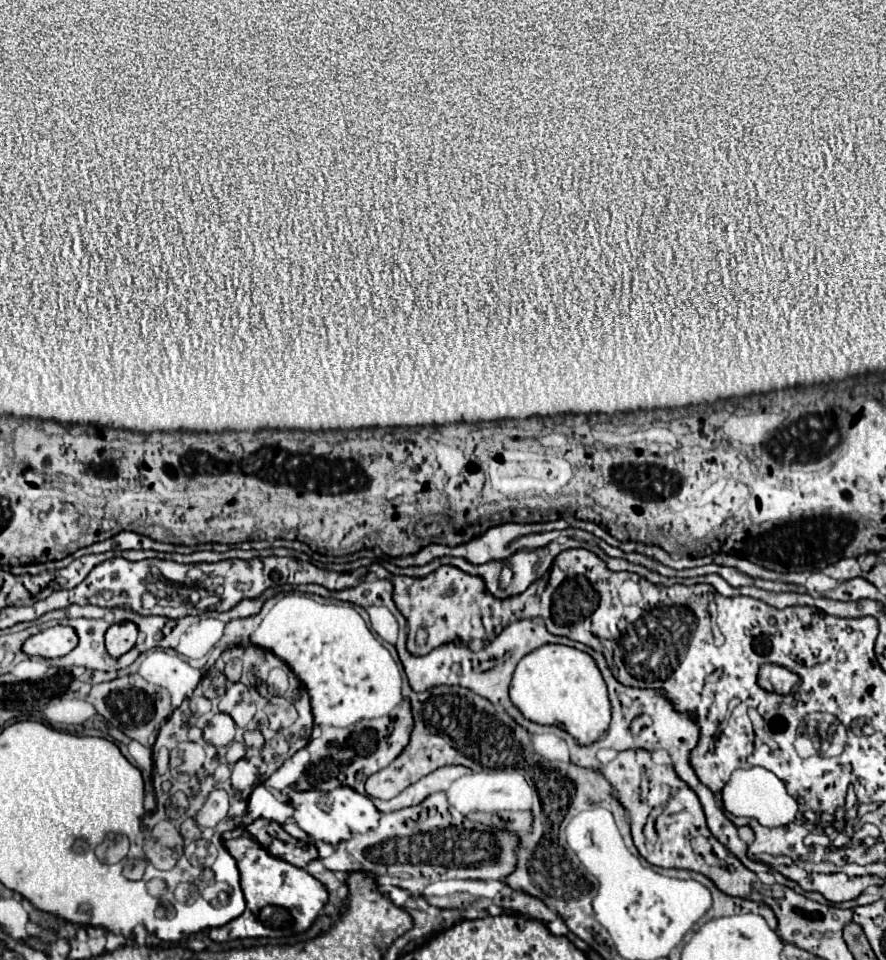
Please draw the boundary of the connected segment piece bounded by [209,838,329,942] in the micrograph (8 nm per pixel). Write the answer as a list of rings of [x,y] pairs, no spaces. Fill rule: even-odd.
[[[231,838],[225,842],[225,848],[237,860],[237,868],[241,872],[241,890],[243,890],[247,906],[241,916],[229,920],[225,926],[211,928],[209,930],[211,940],[227,942],[227,940],[235,940],[235,938],[257,938],[257,936],[273,938],[273,936],[279,936],[283,930],[275,930],[273,920],[263,918],[265,906],[289,908],[293,922],[295,922],[293,928],[297,928],[295,932],[305,932],[311,928],[311,924],[315,922],[315,918],[319,916],[319,912],[323,910],[323,906],[329,900],[327,888],[317,878],[313,878],[307,870],[289,864],[287,860],[271,856],[261,844],[257,844],[255,840],[249,840],[249,838]]]

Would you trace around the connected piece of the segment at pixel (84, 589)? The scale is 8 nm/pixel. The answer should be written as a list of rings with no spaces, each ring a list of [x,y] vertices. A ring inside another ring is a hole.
[[[111,558],[109,562],[103,562],[101,566],[95,566],[89,576],[75,588],[71,590],[59,590],[53,592],[51,596],[37,600],[31,610],[35,612],[35,618],[43,616],[45,612],[57,610],[57,608],[67,608],[71,604],[97,604],[97,606],[125,606],[131,608],[139,614],[143,614],[143,606],[141,606],[141,596],[147,592],[147,574],[151,572],[153,564],[167,564],[165,560],[141,560],[141,562],[131,562],[125,558]]]

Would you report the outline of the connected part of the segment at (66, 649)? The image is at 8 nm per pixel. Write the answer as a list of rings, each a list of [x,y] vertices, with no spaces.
[[[53,626],[31,636],[23,644],[23,652],[41,658],[61,658],[69,654],[77,646],[77,642],[79,636],[71,626]]]

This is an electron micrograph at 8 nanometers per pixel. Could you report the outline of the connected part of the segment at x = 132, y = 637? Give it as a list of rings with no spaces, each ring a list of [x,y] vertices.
[[[119,622],[119,624],[113,624],[107,634],[105,634],[105,646],[107,646],[107,652],[113,656],[113,658],[119,658],[123,656],[125,652],[129,652],[133,646],[135,646],[135,640],[137,640],[137,626],[133,622]]]

